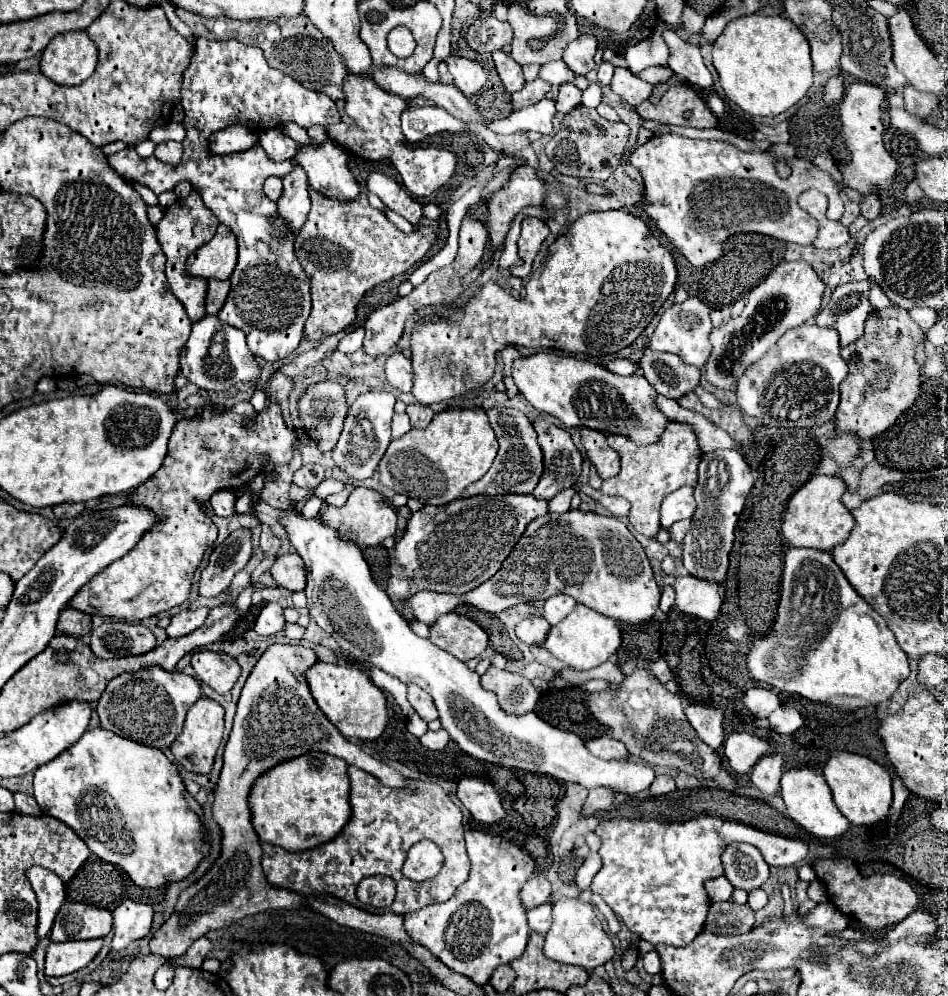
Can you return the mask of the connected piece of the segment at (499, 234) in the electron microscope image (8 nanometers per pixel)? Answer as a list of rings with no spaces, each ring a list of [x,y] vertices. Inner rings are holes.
[[[530,166],[516,168],[508,186],[490,198],[486,226],[490,232],[492,248],[498,250],[504,244],[510,222],[522,208],[544,202],[546,202],[546,190],[536,170],[532,170]]]

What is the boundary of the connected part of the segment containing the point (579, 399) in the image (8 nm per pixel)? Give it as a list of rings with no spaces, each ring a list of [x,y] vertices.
[[[538,352],[528,358],[518,358],[512,368],[512,378],[520,390],[520,394],[540,412],[546,412],[558,420],[562,420],[564,426],[578,426],[578,428],[590,428],[604,434],[624,434],[632,438],[634,444],[648,446],[656,444],[660,436],[664,434],[668,426],[668,418],[660,412],[656,406],[656,390],[642,374],[632,376],[618,376],[610,370],[606,370],[600,364],[594,364],[590,360],[580,360],[572,356],[558,356],[558,354],[546,354]]]

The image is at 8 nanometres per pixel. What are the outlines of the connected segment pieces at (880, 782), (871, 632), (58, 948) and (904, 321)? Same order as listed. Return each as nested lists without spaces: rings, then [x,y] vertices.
[[[840,752],[838,756],[832,756],[826,762],[824,776],[832,790],[834,804],[854,826],[874,824],[888,814],[888,810],[892,806],[892,778],[890,778],[888,770],[882,768],[880,764],[876,764],[874,760],[860,756],[860,754]]]
[[[790,548],[786,550],[784,554],[784,564],[782,564],[782,578],[784,578],[784,584],[780,584],[780,612],[776,614],[776,620],[774,620],[774,626],[772,626],[772,632],[764,634],[762,638],[754,638],[752,640],[752,648],[746,652],[746,670],[750,674],[752,680],[764,684],[764,686],[770,686],[770,688],[776,688],[780,692],[788,692],[788,694],[800,694],[802,698],[806,700],[812,700],[812,702],[820,702],[820,704],[828,704],[828,706],[834,706],[838,710],[844,710],[844,712],[856,712],[856,710],[866,710],[868,706],[878,706],[886,700],[890,700],[896,692],[896,688],[900,686],[902,680],[908,678],[910,674],[910,668],[908,668],[908,656],[902,652],[902,648],[896,644],[896,638],[894,634],[888,630],[884,618],[864,600],[858,596],[858,592],[848,584],[846,576],[840,572],[840,568],[834,564],[830,552],[820,552],[820,550],[804,550],[804,548]]]
[[[86,940],[86,942],[52,942],[46,952],[46,976],[66,976],[88,962],[100,952],[104,940]]]
[[[900,306],[874,310],[868,320],[864,334],[856,344],[842,348],[842,358],[848,364],[848,376],[840,384],[840,406],[834,416],[836,434],[858,434],[862,442],[874,440],[886,432],[896,418],[908,410],[920,390],[920,366],[914,360],[914,348],[924,332]]]

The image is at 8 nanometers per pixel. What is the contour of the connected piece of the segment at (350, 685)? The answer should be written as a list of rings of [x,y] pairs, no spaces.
[[[316,662],[304,678],[308,680],[308,688],[312,698],[320,706],[320,710],[328,716],[328,720],[340,730],[344,738],[360,738],[360,740],[374,740],[384,732],[388,720],[386,698],[382,690],[358,668],[348,664],[324,664]]]

